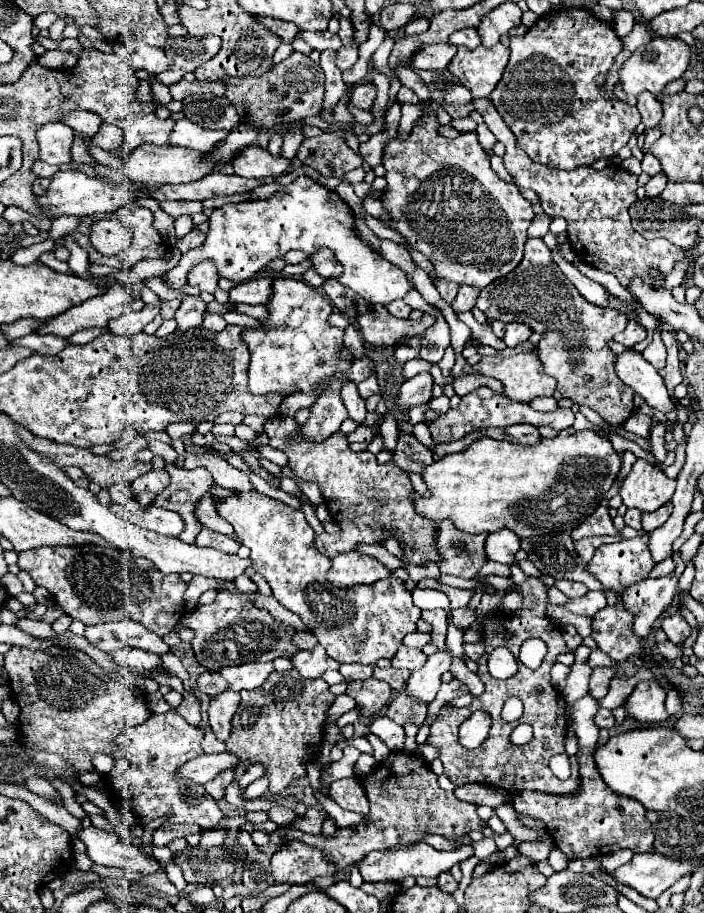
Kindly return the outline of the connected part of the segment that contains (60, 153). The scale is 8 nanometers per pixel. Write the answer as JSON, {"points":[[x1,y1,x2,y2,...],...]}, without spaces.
{"points":[[58,121,58,123,46,123,40,127,38,135,38,145,40,145,40,159,50,163,50,165,66,165,72,161,70,157,70,147,74,139,74,131]]}

